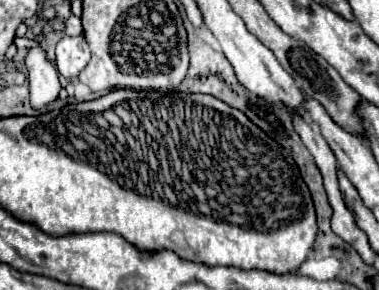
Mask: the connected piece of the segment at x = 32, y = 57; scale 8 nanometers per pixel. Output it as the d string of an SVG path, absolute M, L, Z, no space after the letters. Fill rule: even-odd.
M31 47L25 57L29 71L29 89L31 89L31 107L41 109L57 99L61 83L57 69L49 63L47 53L41 47Z

